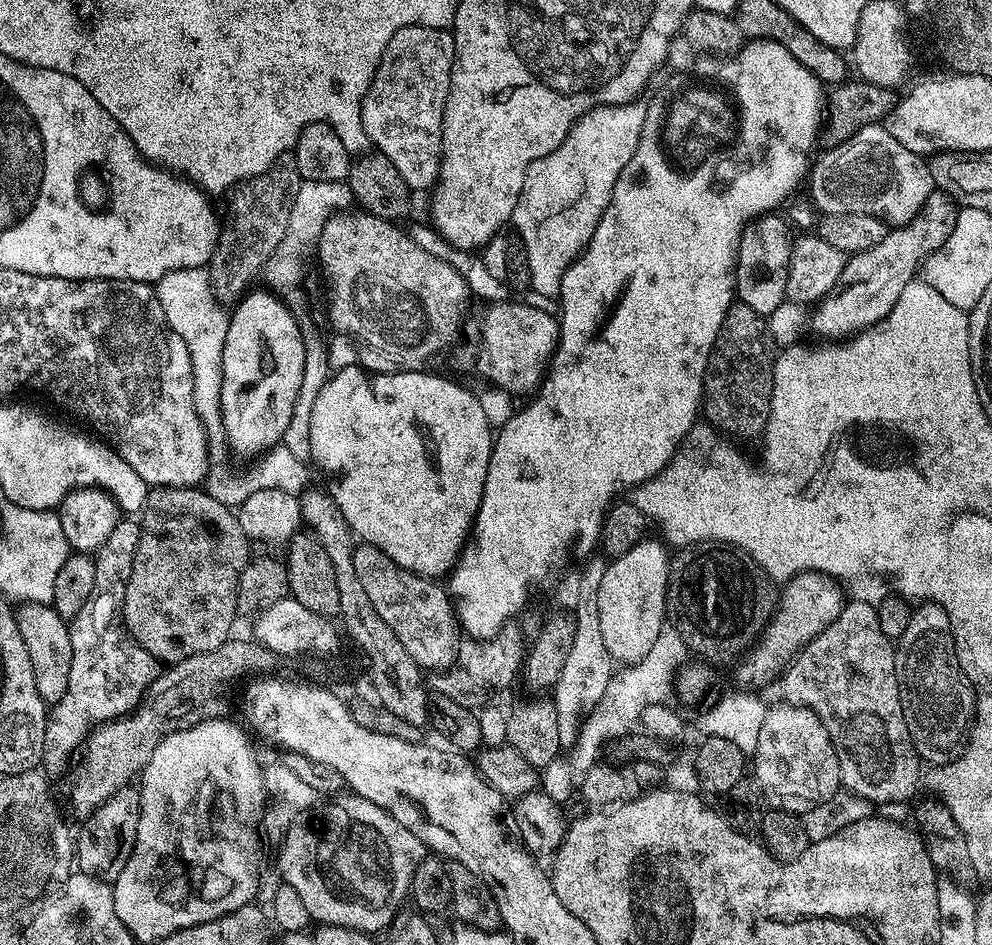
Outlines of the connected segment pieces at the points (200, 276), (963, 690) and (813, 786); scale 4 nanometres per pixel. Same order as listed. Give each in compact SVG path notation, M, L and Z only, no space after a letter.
M207 267L183 268L174 270L174 273L176 276L165 275L168 280L162 277L156 281L156 297L158 302L164 300L161 304L162 314L166 314L168 327L174 334L178 334L178 338L182 338L182 342L186 342L194 378L194 410L202 422L204 434L212 432L212 440L220 440L220 427L224 425L224 412L220 409L222 346L226 346L230 312L227 307L223 308L225 305L218 299Z
M921 604L924 604L921 608L913 607L906 632L895 645L896 677L900 683L900 701L904 707L906 726L910 730L910 738L914 742L916 753L925 761L933 760L931 763L939 766L965 743L976 711L976 694L972 691L972 684L960 665L948 611L940 604Z
M780 702L777 708L768 708L754 753L754 779L773 809L803 814L841 791L840 763L828 730L818 714L801 704Z

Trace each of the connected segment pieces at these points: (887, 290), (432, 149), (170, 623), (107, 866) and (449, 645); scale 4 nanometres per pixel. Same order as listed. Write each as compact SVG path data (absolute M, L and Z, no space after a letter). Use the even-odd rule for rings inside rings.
M934 190L909 224L885 231L882 242L870 250L851 253L845 259L839 282L815 305L811 331L816 331L820 338L848 338L886 318L894 310L894 302L898 302L902 290L917 279L924 259L954 234L958 204L951 199L955 200L947 191Z
M411 24L390 38L362 102L368 143L386 154L413 193L427 193L440 176L442 122L454 66L454 38L446 28Z
M152 486L139 513L138 523L138 550L134 554L133 569L125 587L122 605L122 624L132 631L131 639L156 661L165 660L168 666L227 644L233 635L232 623L238 617L236 591L240 585L240 575L250 559L250 541L238 522L236 512L217 499L210 498L200 486Z
M129 786L126 788L118 789L114 795L110 797L106 802L102 802L95 808L88 817L83 821L84 825L81 826L80 832L78 828L78 835L74 840L74 864L79 871L86 873L88 876L93 876L99 880L107 880L109 882L118 878L118 874L122 874L122 870L126 866L126 862L130 862L130 854L134 850L134 842L136 841L136 835L138 834L138 818L140 817L140 790L139 787Z
M357 543L354 550L354 570L370 598L374 610L382 614L386 626L394 630L398 642L406 646L410 658L422 670L447 670L457 663L462 628L458 623L454 600L435 579L419 576L398 566L378 546Z

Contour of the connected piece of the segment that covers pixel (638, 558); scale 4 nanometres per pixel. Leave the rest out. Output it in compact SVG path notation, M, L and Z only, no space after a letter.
M645 538L638 546L634 546L634 550L615 557L605 567L602 582L596 585L602 642L606 642L606 650L612 655L613 661L624 666L637 664L646 658L646 654L650 654L650 646L654 646L658 634L666 627L664 603L668 589L670 552L657 540Z

